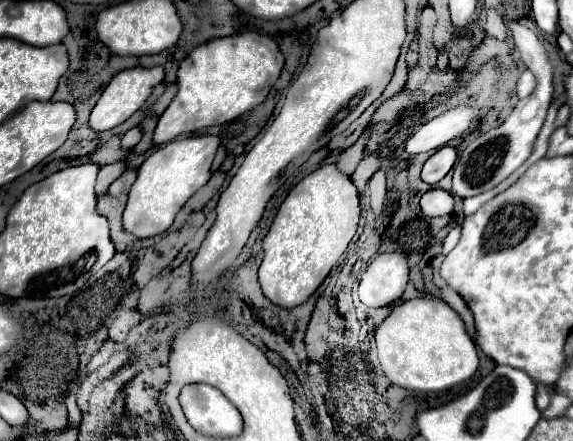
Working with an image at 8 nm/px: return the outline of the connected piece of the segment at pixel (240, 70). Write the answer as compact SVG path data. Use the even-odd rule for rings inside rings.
M241 33L233 37L211 39L195 47L179 65L177 95L159 117L153 143L163 145L179 135L187 135L211 125L235 121L265 101L283 69L283 55L277 43L259 33Z

